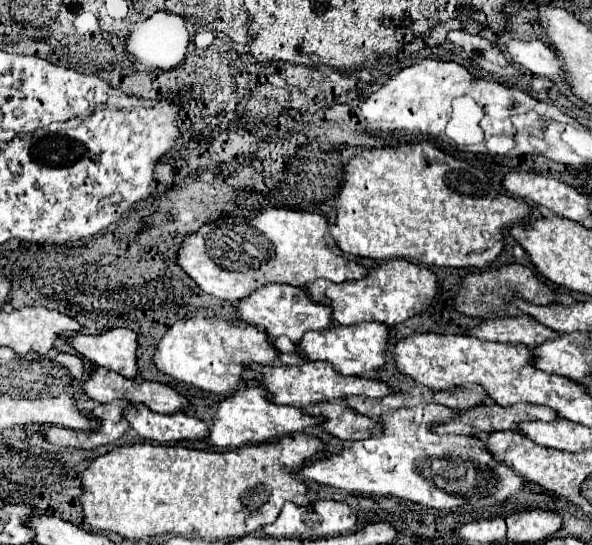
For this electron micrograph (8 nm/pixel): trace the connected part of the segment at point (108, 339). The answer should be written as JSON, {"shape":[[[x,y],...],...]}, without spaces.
{"shape":[[[110,328],[100,334],[78,334],[66,342],[92,364],[110,368],[126,378],[136,378],[136,334],[128,328]]]}

